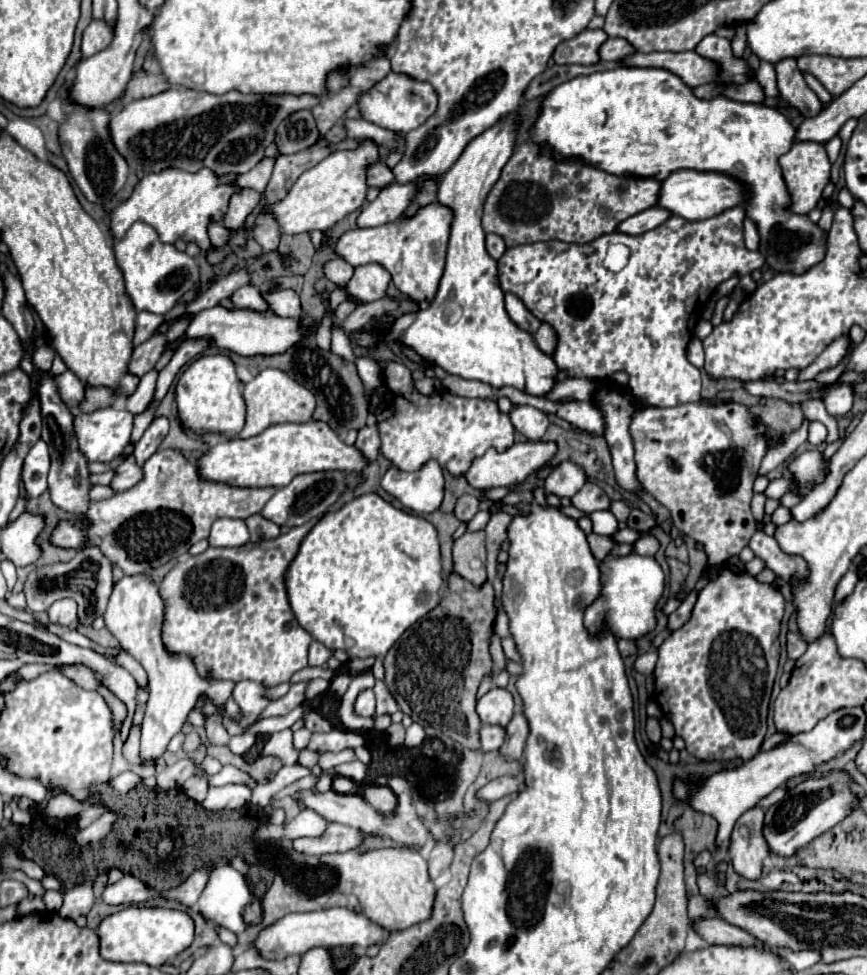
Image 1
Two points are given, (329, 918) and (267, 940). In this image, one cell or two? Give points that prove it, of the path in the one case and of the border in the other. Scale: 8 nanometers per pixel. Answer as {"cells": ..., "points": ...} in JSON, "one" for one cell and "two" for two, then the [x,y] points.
{"cells":"one","points":[[309,920]]}

